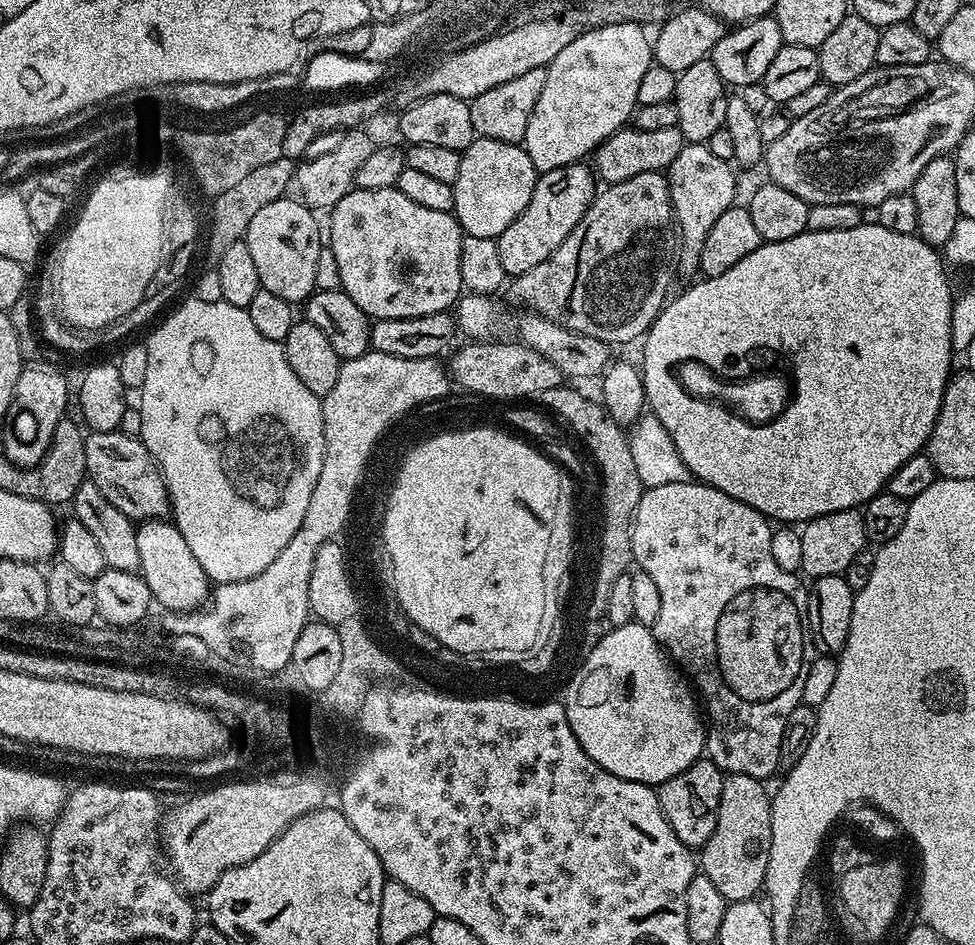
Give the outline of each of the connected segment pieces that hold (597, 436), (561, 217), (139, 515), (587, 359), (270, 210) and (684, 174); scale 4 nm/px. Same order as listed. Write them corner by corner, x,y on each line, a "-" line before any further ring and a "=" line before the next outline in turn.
561,386
544,395
544,400
552,404
547,411
553,417
561,416
565,425
573,423
580,432
575,439
588,440
596,456
604,466
604,477
607,481
607,532
604,533
604,568
600,568
600,588
590,588
590,592
606,592
606,588
614,586
619,576
625,575
633,567
632,558
632,519
645,487
638,478
638,470
634,467
634,457
630,455
628,432
604,409
603,403
583,396
576,386
=
584,162
567,164
537,175
534,194
530,194
526,210
522,210
522,214
518,214
518,218
514,218
514,222
510,222
510,226
495,239
505,277
521,276
526,270
534,270
538,262
546,262
546,258
570,238
570,230
582,222
598,191
597,177
586,165
=
122,431
93,432
84,437
86,446
86,476
102,490
103,496
113,506
118,506
122,514
134,522
162,520
169,515
172,503
168,497
168,487
164,475
156,464
156,459
146,450
139,436
131,436
=
475,294
461,295
454,305
456,327
461,333
468,335
472,342
515,342
530,346
530,350
538,350
542,358
550,358
554,366
565,378
572,382
588,380
591,376
603,377
605,368
613,359
613,349
598,338
590,338
586,334
571,332
561,324
555,324
544,316
531,310
516,310
510,313
502,301
495,295
478,296
=
281,198
263,206
250,221
243,240
250,246
252,261
256,263
260,287
286,298
296,306
307,301
317,291
314,269
322,247
322,224
316,221
317,213
299,199
=
685,143
684,149
674,158
674,162
666,175
670,186
672,209
676,215
676,227
682,241
682,268
695,273
700,266
702,242
706,242
706,234
710,234
710,226
714,226
718,214
733,207
736,200
736,176
732,173
733,165
727,160
716,157
707,144

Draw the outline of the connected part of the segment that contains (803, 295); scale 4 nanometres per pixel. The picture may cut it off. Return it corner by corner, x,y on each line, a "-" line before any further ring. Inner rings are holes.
859,224
854,230
806,231
782,242
761,243
754,254
746,254
746,258
742,258
742,262
735,266
730,266
726,274
697,279
697,284
690,285
677,296
675,293
660,309
655,322
642,340
642,375
647,407
651,415
656,416
662,426
666,426
682,462
686,462
689,473
699,483
722,490
722,494
730,494
730,498
738,498
738,502
746,502
746,506
754,506
754,510
758,510
769,521
800,526
822,514
860,508
870,498
885,491
888,480
894,470
902,466
902,462
906,462
911,456
921,455
934,430
934,422
942,406
944,387
954,372
954,351
951,344
954,291
948,285
944,268
946,269
946,264
941,253
921,240
919,235
894,234
894,230
886,230
886,226
881,224
-
687,360
697,360
698,363
705,364
718,379
728,380
724,388
728,392
733,391
732,408
684,392
679,378
672,373
672,368

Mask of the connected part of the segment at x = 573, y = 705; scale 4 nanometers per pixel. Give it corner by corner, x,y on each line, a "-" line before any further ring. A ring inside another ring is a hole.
633,622
613,628
600,642
587,649
586,656
580,669
573,674
562,701
564,719
570,722
582,750
586,750
598,766
618,778
658,786
666,782
666,778
682,774
682,770
705,755
706,724
697,697
681,669
670,662
651,627

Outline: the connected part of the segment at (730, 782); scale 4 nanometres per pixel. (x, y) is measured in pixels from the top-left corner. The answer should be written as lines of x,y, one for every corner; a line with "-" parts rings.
746,774
725,775
714,834
698,852
699,871
729,902
757,899
764,887
772,841
772,796
764,787
765,781

